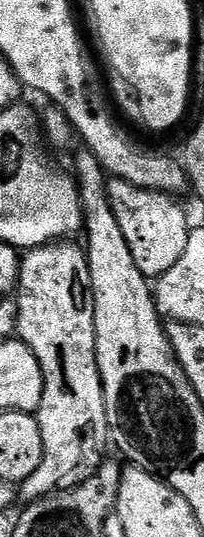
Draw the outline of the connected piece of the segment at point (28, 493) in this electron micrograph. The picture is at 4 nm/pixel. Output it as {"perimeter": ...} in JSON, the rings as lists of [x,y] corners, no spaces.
{"perimeter":[[[61,240],[27,251],[20,260],[20,284],[16,296],[16,334],[19,341],[28,345],[38,356],[44,377],[44,395],[38,411],[44,455],[38,472],[19,483],[18,498],[31,504],[58,490],[69,490],[84,481],[90,473],[88,454],[92,454],[92,466],[104,465],[104,449],[110,446],[110,427],[106,416],[104,389],[96,359],[96,329],[94,328],[94,292],[90,280],[88,255],[75,246],[75,241]]]}

